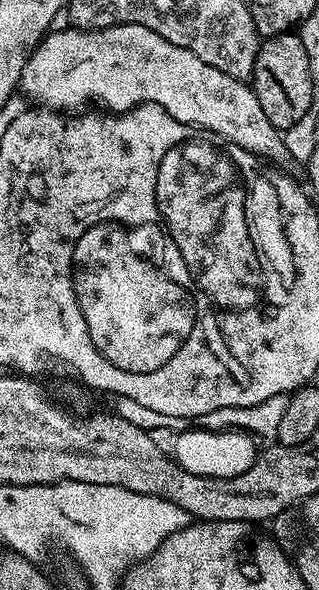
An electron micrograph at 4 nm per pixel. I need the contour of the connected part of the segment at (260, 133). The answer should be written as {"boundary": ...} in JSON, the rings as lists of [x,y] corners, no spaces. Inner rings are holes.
{"boundary":[[[115,24],[113,28],[93,28],[89,30],[86,28],[71,27],[61,32],[49,31],[44,39],[33,48],[32,55],[29,56],[28,63],[24,66],[24,73],[20,75],[19,87],[22,89],[23,95],[33,105],[50,108],[54,112],[63,112],[65,114],[72,114],[77,110],[83,109],[85,107],[83,104],[87,100],[97,100],[98,103],[105,104],[108,107],[105,109],[112,114],[131,112],[133,108],[137,108],[140,104],[157,104],[158,106],[162,106],[162,110],[166,110],[166,114],[170,114],[178,122],[192,124],[195,128],[210,130],[214,134],[218,134],[222,138],[226,138],[230,142],[242,146],[242,150],[253,152],[256,156],[271,162],[273,165],[284,166],[284,163],[289,163],[290,160],[288,151],[284,145],[281,129],[274,127],[270,122],[270,118],[266,118],[266,113],[262,111],[262,102],[258,102],[255,92],[252,91],[251,87],[245,81],[235,80],[230,74],[226,74],[222,70],[210,66],[210,62],[202,62],[202,58],[198,58],[198,54],[190,54],[190,50],[174,46],[174,42],[166,42],[166,38],[162,38],[162,34],[154,34],[154,30],[150,30],[146,26]]]}

